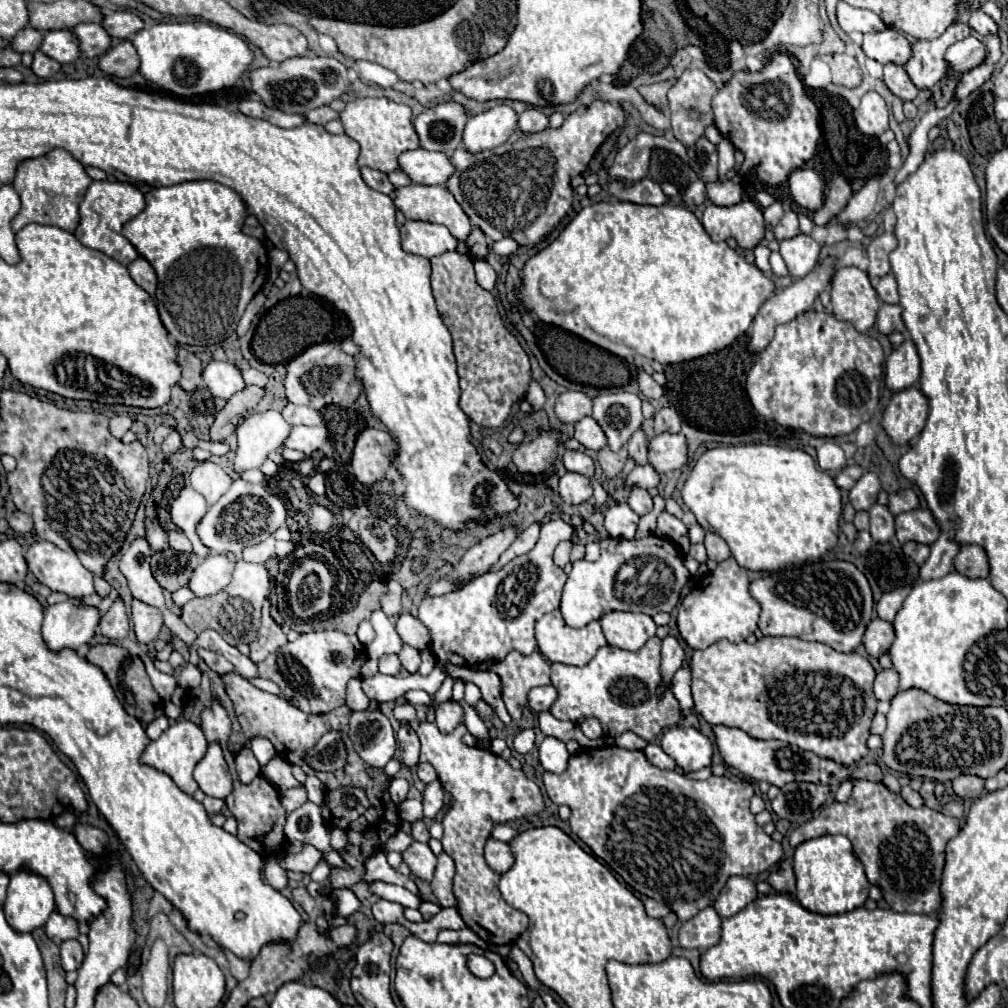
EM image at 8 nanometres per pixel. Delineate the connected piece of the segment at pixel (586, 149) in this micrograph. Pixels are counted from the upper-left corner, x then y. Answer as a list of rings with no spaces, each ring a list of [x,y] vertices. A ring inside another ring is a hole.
[[[596,100],[582,112],[570,114],[560,130],[546,128],[536,134],[516,130],[502,146],[478,154],[456,148],[450,156],[456,170],[446,188],[488,240],[510,236],[520,246],[534,246],[570,210],[574,200],[570,180],[586,170],[600,144],[624,122],[626,114],[618,104]]]

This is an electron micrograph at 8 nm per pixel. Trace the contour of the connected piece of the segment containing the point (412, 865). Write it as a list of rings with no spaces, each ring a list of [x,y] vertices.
[[[412,842],[404,852],[402,852],[402,860],[408,864],[408,868],[412,870],[414,876],[430,882],[434,876],[434,868],[436,868],[436,856],[430,850],[428,844],[422,842]]]

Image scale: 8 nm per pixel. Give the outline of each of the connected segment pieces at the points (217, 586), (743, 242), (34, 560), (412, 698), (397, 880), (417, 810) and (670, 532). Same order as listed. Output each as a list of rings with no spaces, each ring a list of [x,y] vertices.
[[[216,554],[208,556],[192,570],[192,576],[186,586],[196,596],[212,596],[224,590],[230,584],[230,580],[232,580],[232,562],[226,556]]]
[[[742,200],[734,206],[708,204],[704,208],[702,226],[714,242],[734,238],[740,248],[754,248],[766,232],[762,210],[750,200]]]
[[[36,540],[24,554],[30,572],[52,592],[64,592],[72,598],[94,594],[94,576],[86,570],[76,554],[60,550],[56,544]]]
[[[410,690],[408,694],[404,694],[404,700],[408,700],[410,704],[426,704],[426,706],[432,706],[432,698],[422,692],[422,690]]]
[[[376,852],[372,854],[366,862],[364,862],[364,882],[372,882],[372,880],[384,880],[384,882],[390,882],[390,884],[398,884],[398,886],[404,886],[408,888],[410,892],[414,892],[416,896],[420,896],[418,892],[418,886],[414,884],[414,880],[402,876],[400,872],[396,872],[394,868],[390,868],[390,864],[386,862],[386,856],[384,852]]]
[[[404,800],[400,806],[400,818],[402,820],[408,820],[408,822],[414,822],[414,820],[422,820],[423,816],[423,804],[420,800]]]
[[[662,512],[662,514],[658,516],[656,534],[658,534],[658,536],[664,536],[664,538],[668,538],[668,540],[672,540],[672,542],[676,542],[680,536],[686,536],[686,534],[688,534],[688,528],[686,528],[678,518],[674,518],[672,514]]]

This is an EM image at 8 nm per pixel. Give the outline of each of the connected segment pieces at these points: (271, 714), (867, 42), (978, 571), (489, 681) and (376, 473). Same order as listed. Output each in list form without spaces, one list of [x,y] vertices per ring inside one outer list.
[[[236,672],[224,674],[222,682],[226,686],[226,694],[234,702],[234,710],[236,710],[238,722],[240,722],[240,726],[242,726],[248,742],[252,738],[256,738],[256,736],[270,738],[270,734],[272,734],[272,736],[276,736],[286,746],[288,752],[282,754],[282,756],[288,756],[290,762],[304,764],[306,752],[310,748],[314,748],[314,744],[320,740],[320,736],[324,736],[326,732],[332,730],[330,718],[326,714],[322,714],[322,716],[318,716],[318,714],[306,714],[306,712],[294,708],[292,704],[288,704],[286,698],[280,698],[280,696],[274,696],[274,694],[268,694],[268,692],[256,688],[254,684],[250,684],[246,678],[242,678]]]
[[[894,28],[876,34],[864,34],[862,50],[868,58],[874,58],[880,64],[904,66],[912,58],[912,44]]]
[[[976,544],[960,546],[960,552],[954,558],[954,570],[968,578],[988,578],[990,566],[984,548]]]
[[[448,666],[448,674],[454,678],[462,678],[466,682],[474,682],[480,692],[484,702],[494,702],[494,712],[500,716],[504,724],[510,724],[512,718],[506,712],[504,700],[502,700],[502,682],[494,672],[482,672],[482,670],[472,670],[472,668],[454,668]]]
[[[364,428],[356,438],[354,456],[350,462],[356,480],[364,486],[372,486],[374,482],[382,480],[390,468],[394,448],[396,444],[388,432],[378,428]]]

